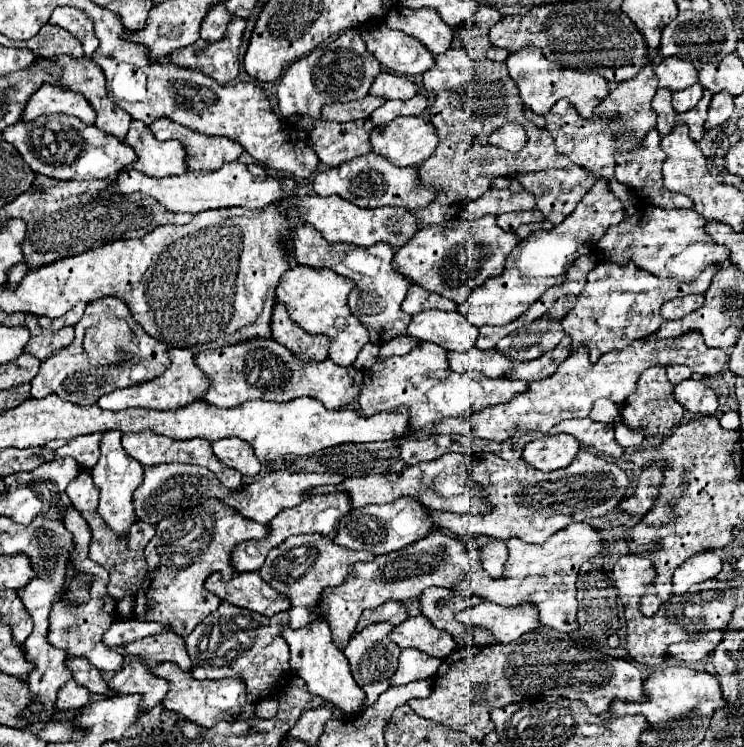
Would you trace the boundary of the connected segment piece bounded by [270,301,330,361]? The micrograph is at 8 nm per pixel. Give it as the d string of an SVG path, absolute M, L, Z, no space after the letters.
M276 301L276 305L274 305L270 329L272 329L272 339L280 341L288 349L294 349L302 357L314 357L316 361L322 361L328 357L330 339L324 337L324 333L312 335L312 333L304 331L298 323L294 323L288 317L288 311L286 311L286 307L282 307L280 301Z

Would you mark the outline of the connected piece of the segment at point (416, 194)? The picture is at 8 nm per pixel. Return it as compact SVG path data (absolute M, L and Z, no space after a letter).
M368 153L366 157L358 157L356 161L348 161L340 167L332 167L324 173L318 173L314 179L314 191L322 197L328 195L340 195L346 201L376 209L376 207L422 207L428 205L434 199L434 189L418 189L418 177L414 177L414 167L396 167L388 163L384 157L378 157L376 153Z

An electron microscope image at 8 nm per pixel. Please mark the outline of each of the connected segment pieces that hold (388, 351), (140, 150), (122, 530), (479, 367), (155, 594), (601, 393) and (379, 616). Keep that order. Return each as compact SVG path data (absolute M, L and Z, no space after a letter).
M402 335L402 337L398 337L394 341L388 341L386 345L382 345L380 353L378 353L378 359L386 359L390 355L406 355L414 347L418 347L420 343L424 343L424 341L420 341L416 337L410 337L410 335Z
M132 121L124 143L130 145L138 155L134 165L128 165L128 169L142 171L148 177L182 175L188 171L188 153L184 145L176 139L154 139L148 125L142 121Z
M106 431L102 441L100 441L100 459L98 463L92 467L92 479L94 485L100 491L100 501L98 501L98 515L104 519L104 523L114 531L114 535L118 537L126 537L130 525L136 519L134 513L134 501L132 495L134 491L140 487L142 483L142 465L138 461L134 461L122 447L120 443L122 433L120 431Z
M472 347L464 353L450 351L448 353L448 365L452 371L464 373L464 371L478 371L492 379L502 379L514 369L514 361L510 361L506 355L502 355L496 349L482 351L478 347Z
M214 497L206 499L202 505L180 509L178 513L162 519L156 525L156 535L144 549L148 577L142 585L144 593L136 595L136 617L142 621L166 623L174 629L174 633L186 637L220 605L220 599L204 587L206 577L220 571L224 579L232 579L236 569L230 559L236 545L250 539L262 539L268 533L268 525L260 525L238 515Z
M696 329L686 331L684 335L672 337L672 339L638 339L632 345L628 345L626 349L620 349L620 351L614 349L614 351L602 355L598 359L598 363L590 363L586 347L580 347L568 355L568 359L556 369L554 375L550 375L542 381L530 383L530 389L526 393L514 395L508 403L486 407L486 409L482 409L474 415L468 415L468 417L448 417L448 419L440 421L438 425L430 425L430 427L422 429L422 433L416 433L414 437L424 439L434 433L462 433L468 437L504 441L506 437L512 435L512 431L516 427L520 427L524 431L548 433L550 427L554 427L556 423L560 423L564 419L588 417L592 403L600 397L606 397L614 403L624 403L634 393L634 385L638 383L638 377L648 367L680 363L680 365L690 367L694 373L700 373L704 377L712 377L724 369L726 361L728 361L726 353L722 349L710 349L704 343L702 333L698 333Z
M388 601L386 605L380 605L378 609L364 611L358 625L356 625L356 633L368 625L374 625L374 623L388 623L388 619L406 619L406 617L408 617L408 613L402 603Z

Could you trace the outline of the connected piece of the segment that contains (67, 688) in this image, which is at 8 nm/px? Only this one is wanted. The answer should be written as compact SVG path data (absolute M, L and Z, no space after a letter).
M74 679L62 687L62 693L58 693L55 706L62 711L79 709L91 701L92 693L78 685Z

